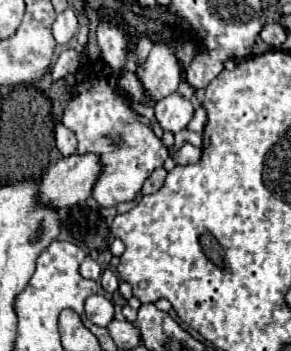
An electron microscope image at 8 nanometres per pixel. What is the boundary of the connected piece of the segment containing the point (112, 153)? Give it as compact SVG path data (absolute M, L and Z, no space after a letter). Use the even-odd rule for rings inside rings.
M110 67L92 73L92 77L88 77L74 89L74 95L68 101L62 117L64 125L70 127L78 137L78 153L98 151L102 159L104 169L92 191L92 197L98 201L100 207L114 207L122 201L132 201L136 193L140 193L142 183L146 181L150 171L162 167L162 163L170 155L168 149L160 143L160 139L152 133L152 129L136 121L136 113L118 93L116 79L118 75L110 71ZM110 133L122 135L124 143L122 145L110 143L108 139Z

